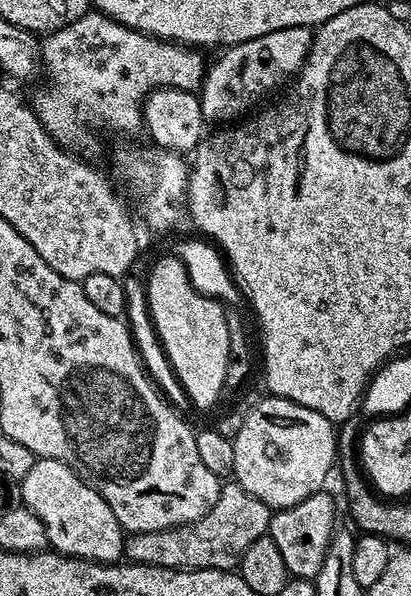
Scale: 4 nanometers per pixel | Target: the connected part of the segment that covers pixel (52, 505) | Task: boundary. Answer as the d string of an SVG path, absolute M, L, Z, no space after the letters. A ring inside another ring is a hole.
M35 459L32 470L20 482L21 503L30 508L44 522L46 539L53 551L81 560L97 560L112 564L124 556L124 533L112 506L90 483L83 480L62 460Z

